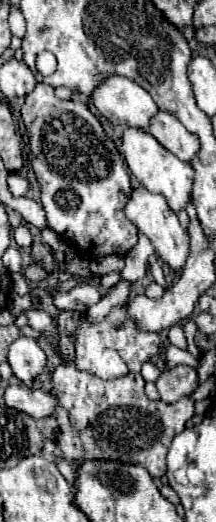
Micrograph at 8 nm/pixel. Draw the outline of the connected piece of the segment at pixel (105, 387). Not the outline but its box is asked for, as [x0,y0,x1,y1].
[52,312,194,478]

